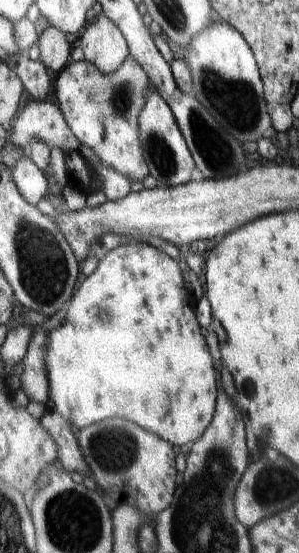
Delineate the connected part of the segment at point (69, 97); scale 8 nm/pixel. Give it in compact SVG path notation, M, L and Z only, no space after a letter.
M131 56L111 75L103 75L87 59L71 61L55 79L57 103L73 135L91 149L103 165L119 171L131 182L143 181L150 174L143 159L138 123L149 88L147 74Z

